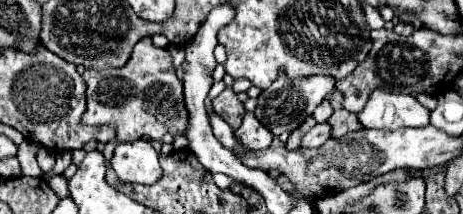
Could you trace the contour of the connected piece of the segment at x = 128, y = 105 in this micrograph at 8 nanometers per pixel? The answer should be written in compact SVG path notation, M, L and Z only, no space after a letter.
M141 38L129 62L113 70L85 70L87 84L87 112L83 124L111 126L119 142L133 140L161 140L163 134L183 134L187 126L187 110L183 108L183 84L175 76L171 56L165 48L153 46L151 38Z

